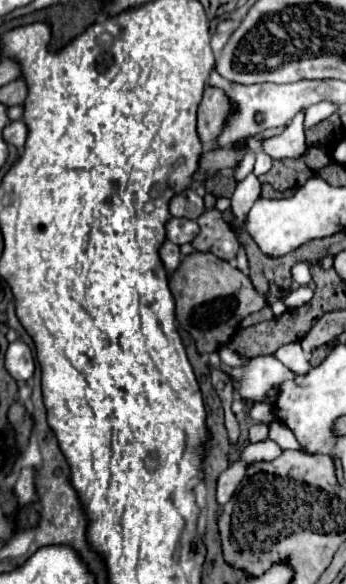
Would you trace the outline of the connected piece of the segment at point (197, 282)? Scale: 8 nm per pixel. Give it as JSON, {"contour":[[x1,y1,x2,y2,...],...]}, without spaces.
{"contour":[[193,252,185,256,181,266,169,278,169,288,177,306,177,322,193,336,199,354,219,352,235,336,241,320,259,312,267,304,267,300,257,294,245,272,233,268,227,260,217,258,213,252]]}

